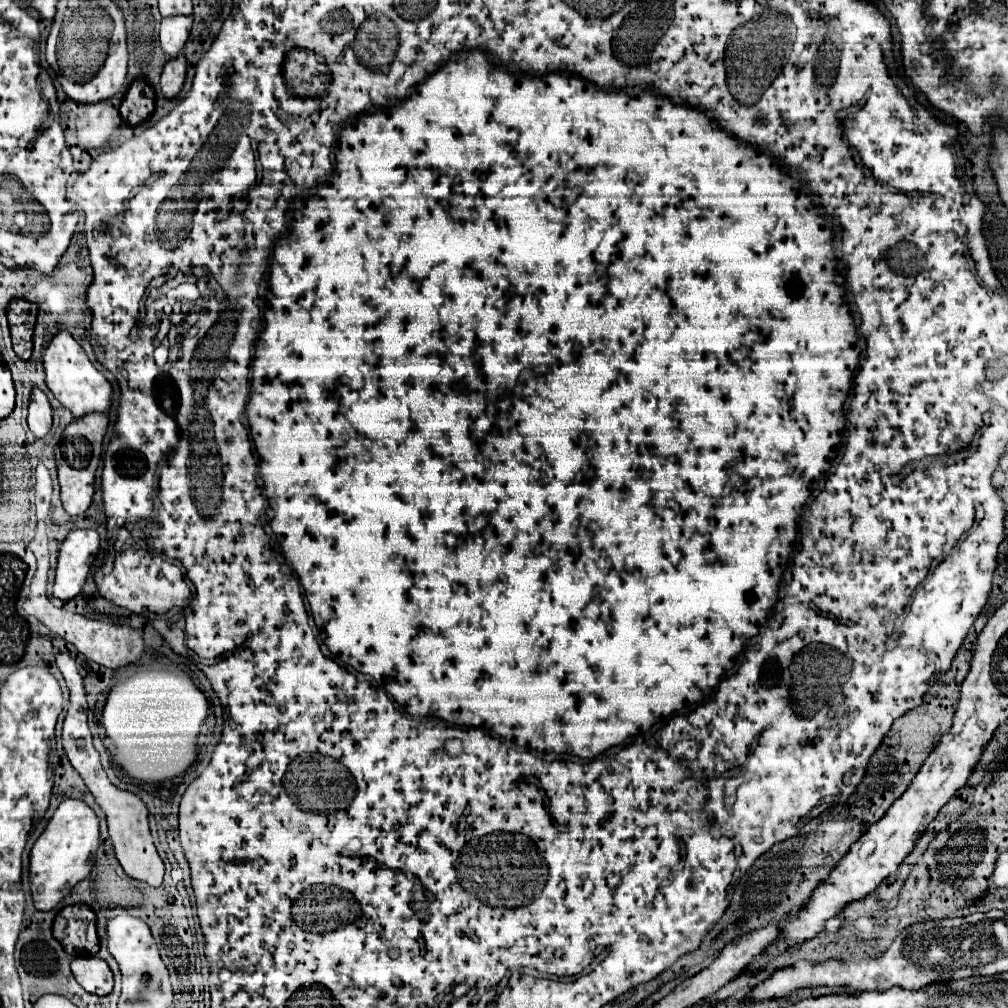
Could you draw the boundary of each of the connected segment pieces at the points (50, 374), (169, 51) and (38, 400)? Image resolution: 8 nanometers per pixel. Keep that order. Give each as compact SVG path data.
M69 332L55 334L53 340L47 344L43 352L43 366L45 366L45 382L53 396L73 412L75 418L85 416L89 412L107 412L111 406L111 384L105 376L89 362L83 348Z
M167 16L167 18L163 18L159 40L161 40L161 48L167 58L181 54L185 42L189 38L191 22L193 22L193 16Z
M33 388L31 392L31 400L29 400L29 428L35 436L43 438L49 428L51 428L51 406L49 406L49 400L47 396L39 390L39 388Z

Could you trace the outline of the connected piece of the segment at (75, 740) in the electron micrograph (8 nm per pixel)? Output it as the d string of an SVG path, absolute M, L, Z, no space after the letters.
M57 654L57 666L67 682L69 694L71 694L71 704L63 722L63 748L65 754L71 762L71 766L79 772L79 776L83 778L83 782L87 784L89 792L93 794L95 802L103 808L105 818L107 818L107 828L109 828L109 838L115 850L115 856L121 864L121 868L125 870L127 876L147 882L149 886L161 886L163 882L163 860L157 854L157 848L153 844L151 838L151 830L149 830L149 820L147 820L147 806L143 804L143 800L131 792L119 790L115 788L101 762L99 762L99 752L95 750L93 742L91 742L91 732L87 726L87 698L85 698L85 690L83 690L83 680L77 672L75 660L69 654Z

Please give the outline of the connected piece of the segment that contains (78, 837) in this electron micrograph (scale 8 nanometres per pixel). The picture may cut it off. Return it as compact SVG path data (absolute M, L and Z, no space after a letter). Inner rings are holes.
M63 800L37 838L29 856L29 882L37 910L53 910L71 888L91 872L99 846L99 820L83 800Z

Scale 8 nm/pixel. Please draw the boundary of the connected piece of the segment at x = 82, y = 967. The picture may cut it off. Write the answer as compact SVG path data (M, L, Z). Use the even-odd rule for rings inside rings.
M75 958L71 962L71 972L79 986L89 994L107 996L113 990L113 974L101 958Z

